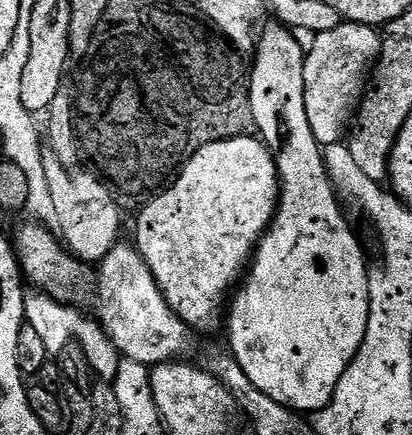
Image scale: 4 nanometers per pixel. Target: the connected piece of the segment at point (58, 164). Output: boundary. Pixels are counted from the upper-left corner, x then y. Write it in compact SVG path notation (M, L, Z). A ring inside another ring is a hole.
M54 156L44 157L45 180L49 184L49 196L53 196L53 218L59 221L58 233L66 243L72 254L89 264L98 264L120 241L119 238L119 210L120 203L116 202L114 194L107 188L106 182L100 180L94 173L75 174L74 169L64 166L61 159Z

